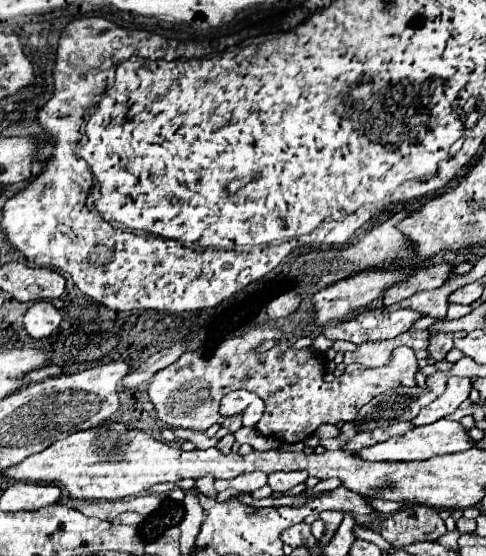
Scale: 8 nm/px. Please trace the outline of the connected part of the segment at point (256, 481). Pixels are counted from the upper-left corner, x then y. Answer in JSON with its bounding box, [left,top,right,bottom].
[215,472,267,492]

